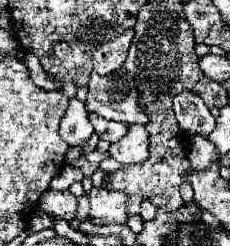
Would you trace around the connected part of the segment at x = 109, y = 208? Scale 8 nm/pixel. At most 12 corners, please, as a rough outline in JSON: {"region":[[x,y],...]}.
{"region":[[91,188],[95,224],[127,224],[127,194]]}

